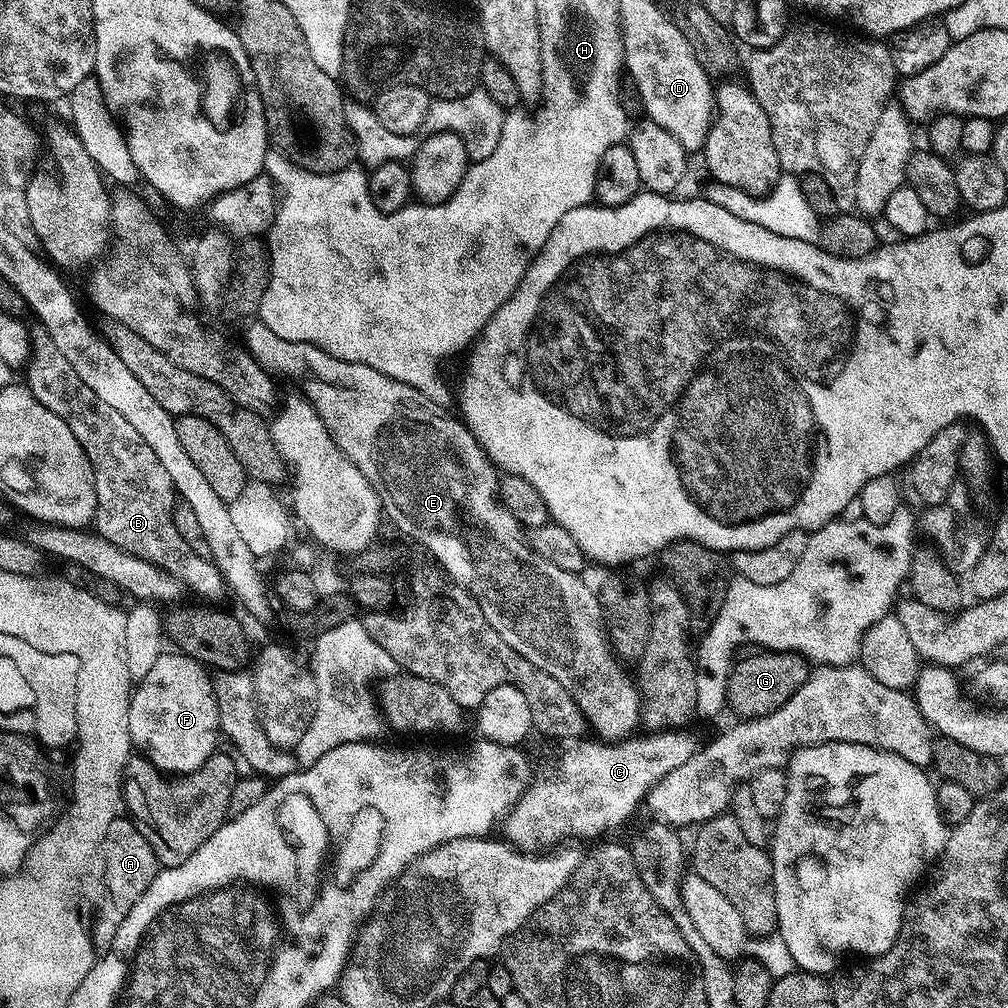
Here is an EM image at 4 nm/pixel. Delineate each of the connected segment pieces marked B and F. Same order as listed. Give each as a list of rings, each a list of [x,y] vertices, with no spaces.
[[[42,330],[31,333],[31,355],[26,370],[26,383],[34,398],[38,398],[42,406],[54,410],[54,414],[74,430],[74,438],[78,438],[86,458],[90,458],[96,483],[95,531],[114,542],[114,546],[166,570],[178,578],[189,593],[212,598],[225,594],[224,575],[218,570],[216,561],[203,552],[190,550],[186,538],[178,534],[172,513],[178,503],[176,490],[170,482],[170,474],[166,474],[162,462],[158,462],[158,454],[150,450],[142,434],[138,434],[118,410],[106,406],[106,402],[74,374],[70,362],[58,354],[54,342],[50,342]]]
[[[168,650],[158,658],[158,662],[154,662],[150,674],[146,674],[146,678],[142,678],[135,685],[132,699],[128,702],[128,729],[132,747],[161,772],[165,774],[193,772],[202,767],[217,751],[216,739],[220,740],[222,733],[212,679],[209,669],[193,656],[185,656],[179,650],[173,652]]]

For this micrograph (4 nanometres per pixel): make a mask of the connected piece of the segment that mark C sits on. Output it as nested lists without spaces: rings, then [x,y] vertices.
[[[687,727],[669,728],[623,742],[591,744],[587,738],[580,738],[569,743],[556,769],[544,774],[544,784],[532,792],[524,812],[512,820],[512,836],[516,840],[532,840],[528,828],[544,828],[544,840],[556,846],[573,838],[583,842],[618,827],[635,814],[636,807],[645,803],[648,792],[660,779],[697,752],[698,742],[688,731]]]

